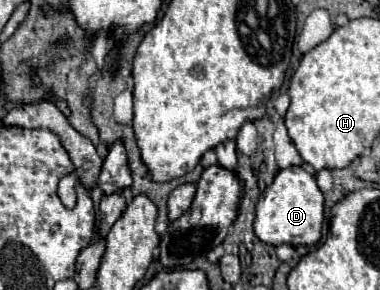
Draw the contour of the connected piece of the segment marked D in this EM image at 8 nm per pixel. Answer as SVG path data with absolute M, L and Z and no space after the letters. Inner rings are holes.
M289 167L275 175L273 185L255 205L255 235L267 245L315 245L321 239L323 223L323 193L319 191L315 177L303 167Z

